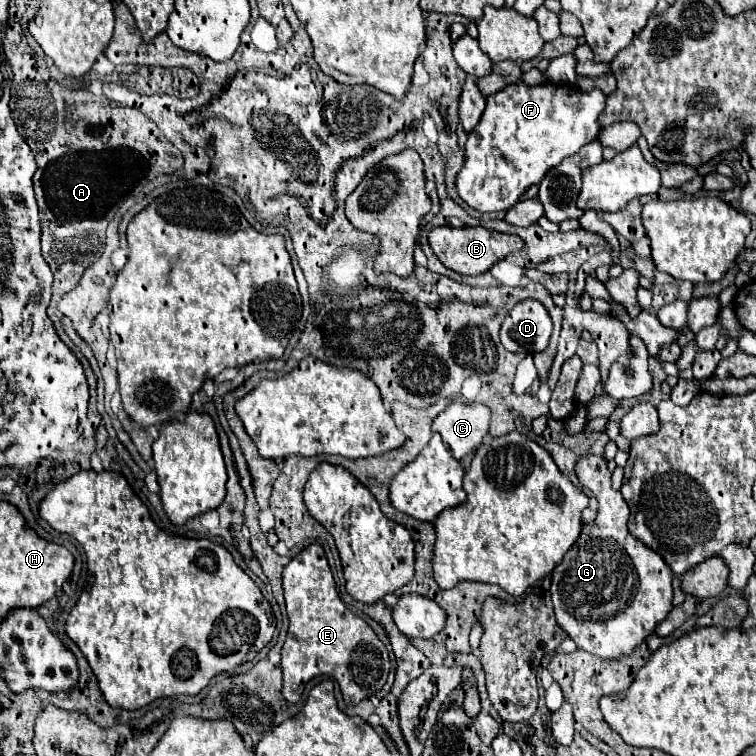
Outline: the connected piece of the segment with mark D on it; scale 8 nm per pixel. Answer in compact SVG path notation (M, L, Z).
M536 299L520 301L506 317L500 329L502 345L508 351L538 353L550 343L552 319L544 305Z

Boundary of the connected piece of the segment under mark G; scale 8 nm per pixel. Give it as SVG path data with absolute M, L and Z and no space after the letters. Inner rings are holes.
M580 457L574 471L580 485L596 495L600 507L594 523L582 527L578 541L552 571L554 613L580 649L600 659L616 659L634 653L672 611L672 569L654 549L628 533L630 509L622 493L612 489L606 457Z

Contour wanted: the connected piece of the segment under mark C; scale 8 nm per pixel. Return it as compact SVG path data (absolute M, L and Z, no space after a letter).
M450 403L432 423L432 431L442 435L444 445L456 459L462 459L470 451L482 445L490 427L490 409L482 403Z

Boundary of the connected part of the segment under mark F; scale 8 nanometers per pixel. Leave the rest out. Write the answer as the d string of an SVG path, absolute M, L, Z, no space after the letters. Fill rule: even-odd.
M518 81L490 95L480 123L466 141L466 161L456 177L460 197L482 213L510 209L530 185L540 183L550 167L598 137L596 119L602 109L604 93L600 89L582 93L574 85L550 81L536 87Z

